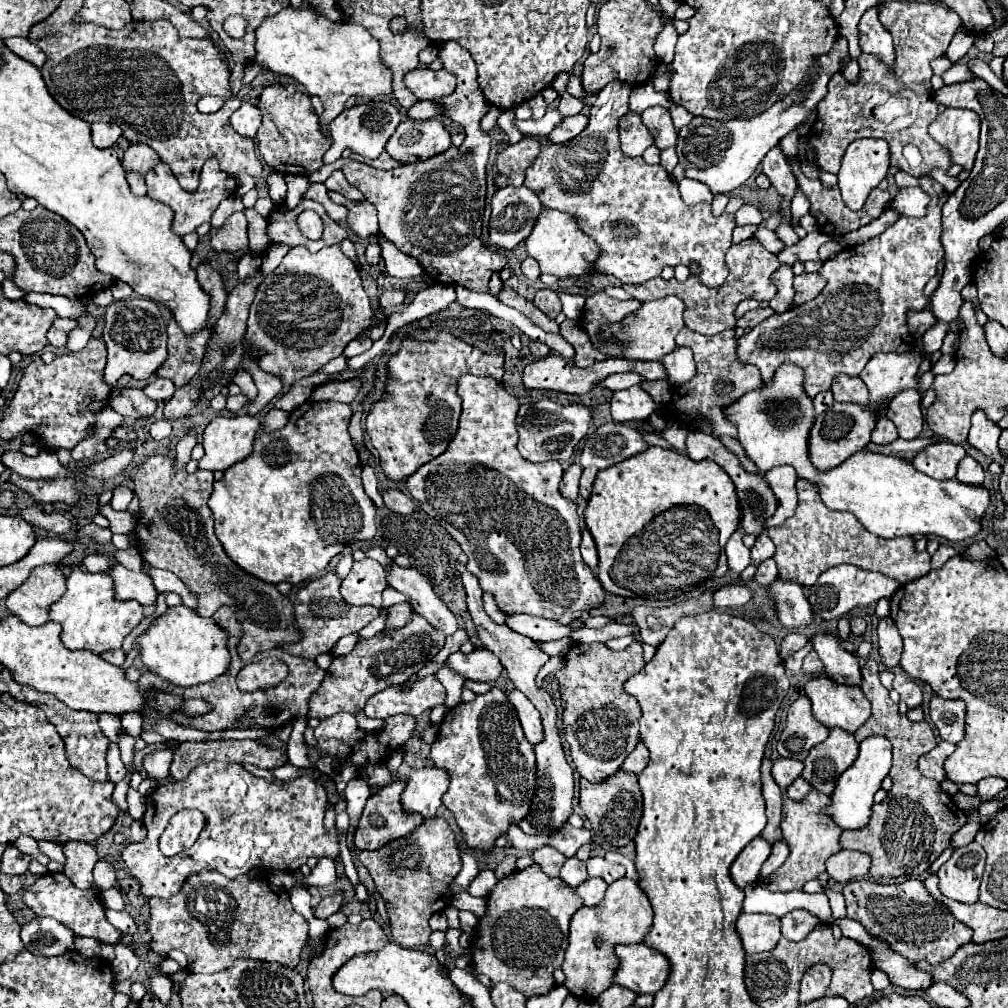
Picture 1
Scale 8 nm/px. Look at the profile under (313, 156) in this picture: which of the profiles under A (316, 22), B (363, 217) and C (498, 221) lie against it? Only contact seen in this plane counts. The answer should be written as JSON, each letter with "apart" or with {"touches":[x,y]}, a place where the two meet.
{"A":{"touches":[320,127]},"B":"apart","C":"apart"}

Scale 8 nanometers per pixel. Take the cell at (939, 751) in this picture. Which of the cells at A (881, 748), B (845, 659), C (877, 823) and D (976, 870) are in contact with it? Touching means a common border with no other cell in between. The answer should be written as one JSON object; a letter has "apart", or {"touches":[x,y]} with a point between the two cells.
{"A":"apart","B":"apart","C":{"touches":[921,771]},"D":"apart"}

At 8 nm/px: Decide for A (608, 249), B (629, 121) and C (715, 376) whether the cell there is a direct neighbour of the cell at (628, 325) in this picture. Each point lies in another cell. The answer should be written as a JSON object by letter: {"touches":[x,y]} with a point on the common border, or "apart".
{"A":"apart","B":"apart","C":{"touches":[676,336]}}

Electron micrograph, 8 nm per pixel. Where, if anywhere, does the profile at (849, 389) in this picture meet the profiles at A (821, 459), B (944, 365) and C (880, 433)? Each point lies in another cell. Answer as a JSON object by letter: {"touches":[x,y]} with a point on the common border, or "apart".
{"A":{"touches":[851,402]},"B":"apart","C":"apart"}

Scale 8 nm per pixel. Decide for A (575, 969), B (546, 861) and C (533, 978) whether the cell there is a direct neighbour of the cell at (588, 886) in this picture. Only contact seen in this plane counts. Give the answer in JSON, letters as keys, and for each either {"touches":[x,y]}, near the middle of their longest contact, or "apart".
{"A":{"touches":[601,901]},"B":"apart","C":{"touches":[579,896]}}

